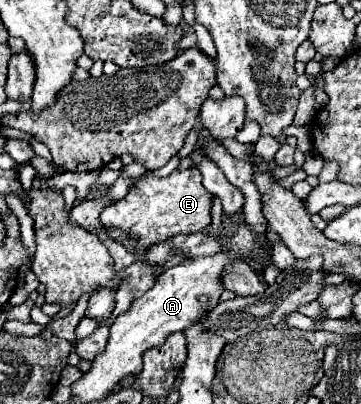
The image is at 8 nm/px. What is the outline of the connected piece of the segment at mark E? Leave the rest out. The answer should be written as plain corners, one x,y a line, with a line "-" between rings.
189,167
185,171
175,169
163,179
155,177
153,173
143,175
129,191
129,195
103,209
99,219
105,227
117,227
125,233
137,235
137,243
141,247
149,247
167,241
179,233
203,231
207,225
211,225
211,205
213,195
203,187
199,169

